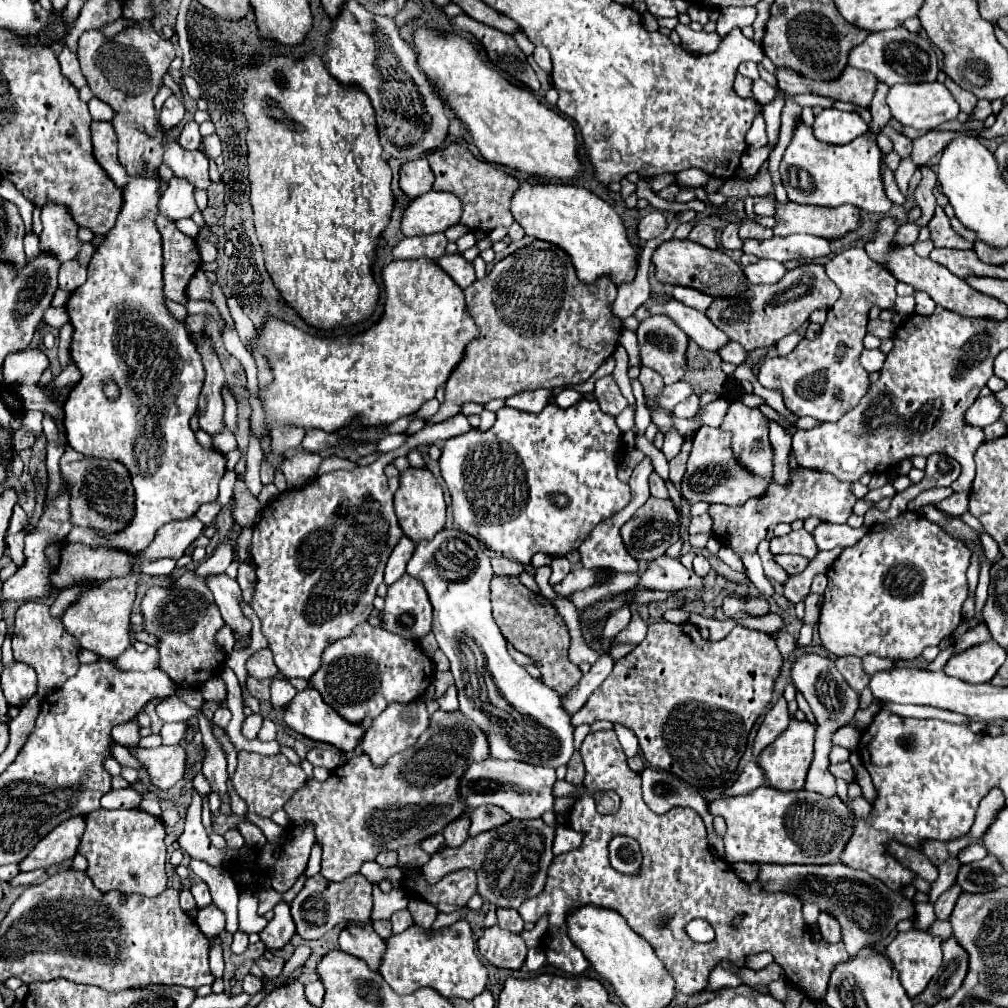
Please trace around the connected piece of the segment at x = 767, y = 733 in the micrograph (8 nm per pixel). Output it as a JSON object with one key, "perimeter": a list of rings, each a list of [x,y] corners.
{"perimeter":[[[780,698],[764,716],[762,720],[762,726],[754,738],[754,746],[752,746],[752,752],[754,756],[758,756],[770,742],[774,742],[790,724],[790,714],[788,714],[788,708],[786,708],[786,700]]]}

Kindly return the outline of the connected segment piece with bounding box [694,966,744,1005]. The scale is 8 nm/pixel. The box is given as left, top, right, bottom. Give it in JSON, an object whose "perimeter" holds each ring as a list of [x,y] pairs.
{"perimeter":[[[717,966],[708,978],[708,988],[694,997],[698,1005],[704,1004],[714,998],[714,996],[725,987],[738,987],[744,984],[743,981],[732,972]]]}

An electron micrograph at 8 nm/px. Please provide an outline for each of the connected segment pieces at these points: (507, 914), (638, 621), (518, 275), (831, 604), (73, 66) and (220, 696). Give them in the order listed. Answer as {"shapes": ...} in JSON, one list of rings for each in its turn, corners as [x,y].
{"shapes":[[[[498,908],[496,910],[496,916],[498,916],[498,926],[508,930],[508,932],[522,932],[524,930],[524,920],[518,918],[518,912],[516,910],[508,910],[508,908]]],[[[634,614],[630,624],[614,638],[614,642],[634,642],[634,644],[640,644],[646,636],[646,624],[644,620],[640,618],[640,614]]],[[[534,240],[530,246],[520,248],[518,252],[496,262],[492,272],[484,280],[476,280],[472,286],[468,286],[464,294],[468,314],[480,326],[480,338],[466,348],[462,364],[458,364],[448,378],[446,400],[426,422],[428,426],[452,418],[466,402],[486,404],[494,398],[508,398],[524,390],[584,384],[618,346],[622,322],[610,312],[610,304],[616,298],[614,286],[610,286],[610,282],[582,286],[574,274],[574,266],[570,266],[570,258],[548,242]]],[[[902,512],[894,520],[872,526],[856,546],[844,548],[842,554],[838,556],[838,560],[828,570],[828,588],[824,592],[822,610],[820,610],[820,622],[818,622],[822,646],[834,656],[860,656],[862,658],[862,656],[868,656],[868,654],[876,654],[876,656],[890,658],[890,660],[912,660],[912,658],[918,658],[926,646],[938,646],[944,638],[952,636],[952,632],[962,622],[962,604],[968,598],[966,570],[968,570],[968,564],[970,564],[970,556],[972,556],[972,552],[964,546],[964,542],[950,536],[944,528],[940,528],[938,524],[926,520],[918,512]]],[[[64,48],[60,54],[58,54],[58,62],[60,62],[60,68],[62,68],[62,74],[72,82],[72,86],[76,88],[82,88],[86,82],[82,78],[82,72],[80,72],[80,66],[78,66],[78,60],[76,60],[76,54],[70,52],[68,48]]],[[[214,676],[212,680],[202,684],[202,696],[204,700],[214,700],[214,702],[222,702],[226,700],[226,684],[220,676]]]]}

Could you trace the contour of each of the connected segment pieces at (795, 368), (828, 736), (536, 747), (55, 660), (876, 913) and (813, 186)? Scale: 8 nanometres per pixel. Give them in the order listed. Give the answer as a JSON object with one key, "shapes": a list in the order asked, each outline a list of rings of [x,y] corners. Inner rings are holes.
{"shapes":[[[[854,246],[848,248],[844,252],[840,252],[838,256],[834,256],[832,260],[828,260],[826,264],[826,274],[828,278],[840,288],[842,296],[836,300],[834,308],[828,312],[828,318],[822,326],[822,332],[818,334],[818,338],[814,340],[802,340],[788,356],[774,356],[774,358],[764,358],[758,364],[758,374],[756,380],[770,390],[780,390],[784,396],[784,404],[786,408],[794,414],[794,416],[812,416],[820,422],[838,422],[846,410],[852,410],[862,396],[868,392],[870,388],[870,378],[868,372],[862,368],[858,356],[864,350],[862,340],[866,336],[866,324],[868,324],[868,312],[872,306],[880,306],[880,308],[890,308],[896,300],[896,278],[890,274],[890,270],[882,268],[882,264],[874,262],[864,248]]],[[[806,654],[806,656],[796,660],[796,664],[792,668],[792,682],[794,682],[796,690],[810,704],[810,708],[814,712],[814,718],[816,718],[814,760],[812,760],[812,766],[808,770],[804,790],[818,792],[818,794],[822,794],[826,798],[832,798],[832,796],[836,796],[836,778],[828,770],[828,766],[830,766],[828,754],[832,750],[832,736],[834,736],[834,732],[838,728],[852,722],[856,710],[860,708],[860,694],[848,686],[848,682],[844,680],[844,676],[838,672],[838,668],[834,664],[834,658],[818,656],[818,654]]],[[[442,530],[432,540],[422,540],[416,544],[414,556],[410,558],[406,572],[412,578],[420,580],[430,596],[430,602],[434,606],[432,632],[436,636],[438,648],[450,660],[450,672],[458,688],[460,710],[462,714],[466,714],[466,718],[470,718],[472,722],[482,726],[482,730],[486,730],[486,736],[490,738],[490,756],[498,760],[520,760],[520,762],[552,766],[552,768],[566,766],[574,754],[574,728],[570,724],[570,714],[562,710],[560,696],[552,688],[532,678],[526,672],[526,668],[518,666],[512,660],[512,656],[506,652],[506,640],[492,618],[492,606],[490,606],[492,566],[490,566],[490,558],[484,552],[484,546],[476,538],[460,530]],[[462,636],[472,638],[476,650],[462,650],[460,648]]],[[[24,602],[18,612],[16,612],[16,626],[14,626],[14,636],[12,636],[12,650],[14,650],[14,660],[28,664],[30,668],[36,670],[38,676],[38,696],[46,696],[54,690],[58,690],[68,678],[72,678],[78,672],[78,656],[76,652],[80,650],[78,640],[72,634],[66,634],[66,630],[62,630],[62,622],[60,616],[52,618],[48,612],[48,606],[44,602]]],[[[828,864],[828,866],[760,866],[758,880],[770,892],[786,890],[790,894],[798,894],[804,902],[818,904],[820,910],[826,910],[838,918],[842,926],[842,940],[850,954],[850,958],[858,956],[858,952],[870,944],[884,940],[900,920],[908,920],[914,916],[914,906],[904,894],[894,894],[882,882],[870,878],[870,874],[862,870],[850,870],[848,866]]],[[[798,122],[794,138],[780,162],[780,176],[788,192],[788,200],[796,204],[826,208],[852,204],[872,214],[884,214],[894,204],[884,192],[880,176],[880,150],[876,142],[866,136],[858,136],[846,146],[826,146],[812,136],[812,128],[806,128],[802,122]]]]}

